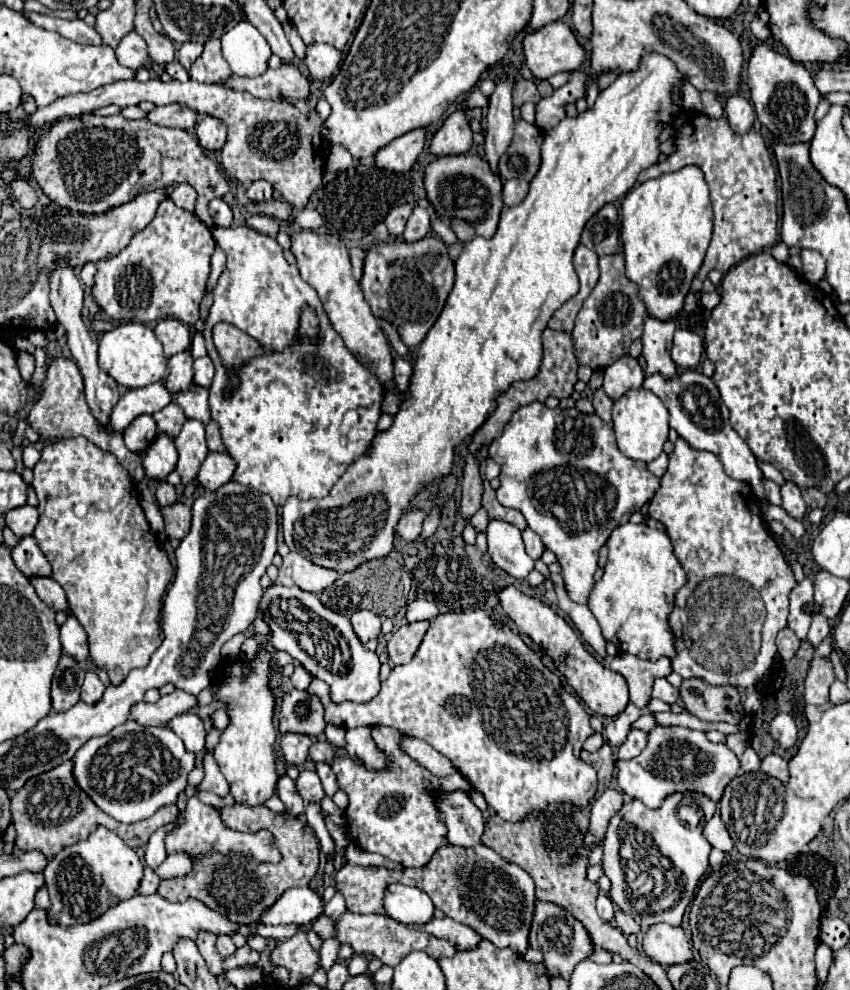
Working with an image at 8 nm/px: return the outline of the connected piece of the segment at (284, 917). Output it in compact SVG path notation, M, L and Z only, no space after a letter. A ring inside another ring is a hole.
M310 887L288 889L270 909L260 923L266 925L308 925L324 913L324 899Z

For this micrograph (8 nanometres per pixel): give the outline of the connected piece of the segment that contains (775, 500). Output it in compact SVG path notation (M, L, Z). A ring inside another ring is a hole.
M764 479L764 489L766 489L766 499L768 503L772 505L780 505L782 503L782 497L780 497L780 487L768 479Z

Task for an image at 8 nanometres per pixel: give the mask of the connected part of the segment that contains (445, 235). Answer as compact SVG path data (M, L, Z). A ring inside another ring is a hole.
M438 218L433 221L432 230L438 234L448 246L457 241L457 237L452 229Z

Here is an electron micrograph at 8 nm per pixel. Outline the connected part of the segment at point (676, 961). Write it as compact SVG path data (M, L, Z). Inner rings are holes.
M658 923L656 927L650 927L644 933L642 947L652 961L664 967L690 963L694 959L692 945L686 933L682 931L682 927L670 927L666 923Z

